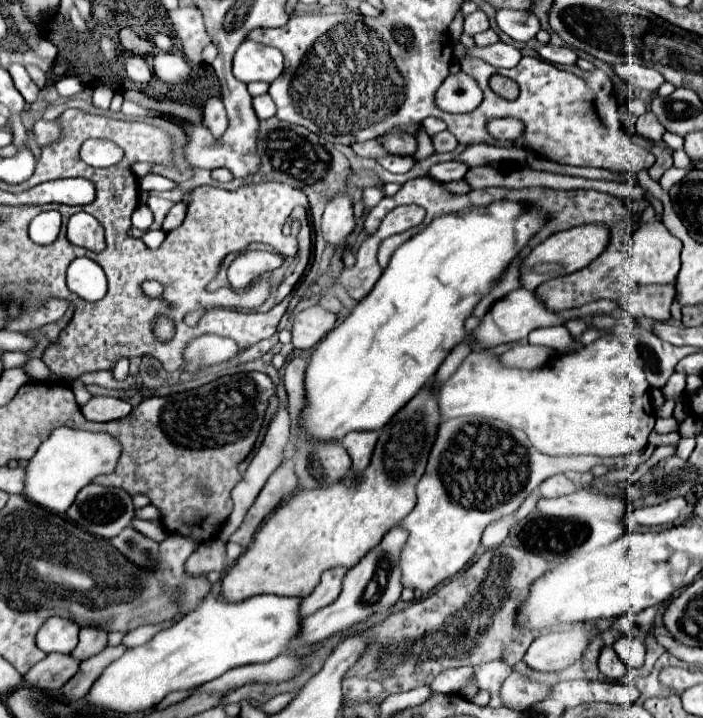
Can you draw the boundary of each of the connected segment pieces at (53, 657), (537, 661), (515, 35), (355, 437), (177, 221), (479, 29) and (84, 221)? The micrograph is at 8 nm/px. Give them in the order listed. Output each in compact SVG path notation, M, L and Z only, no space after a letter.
M51 653L43 661L35 663L23 679L29 687L43 691L57 691L77 673L77 669L79 669L79 661L75 661L71 655Z
M579 623L569 631L557 631L537 637L527 649L523 661L537 671L559 671L575 663L587 645L599 635L593 623Z
M501 9L497 11L497 25L503 33L507 33L515 41L529 41L537 35L539 19L533 11L513 11Z
M353 431L347 433L347 437L343 437L341 445L347 449L351 457L351 469L355 475L359 475L369 465L375 443L377 443L375 431Z
M181 202L176 203L168 212L162 223L162 230L170 232L176 229L183 222L187 211L187 206Z
M475 11L469 17L465 17L465 33L475 37L477 33L483 33L489 29L489 19L483 11Z
M75 213L67 223L67 239L69 243L77 247L85 247L89 251L103 251L105 249L105 237L103 227L99 221L89 213Z

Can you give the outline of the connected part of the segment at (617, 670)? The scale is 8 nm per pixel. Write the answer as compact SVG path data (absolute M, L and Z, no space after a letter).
M603 647L599 655L599 671L607 678L619 681L625 675L627 667L623 661L619 661L619 655L613 647Z

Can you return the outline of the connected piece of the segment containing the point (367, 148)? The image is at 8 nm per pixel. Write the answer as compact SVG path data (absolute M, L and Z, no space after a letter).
M371 139L371 141L365 141L365 143L355 143L355 145L351 145L351 149L353 149L357 155L361 155L361 157L371 157L371 159L379 159L379 157L391 155L387 149L383 151L379 139L377 139L377 141Z

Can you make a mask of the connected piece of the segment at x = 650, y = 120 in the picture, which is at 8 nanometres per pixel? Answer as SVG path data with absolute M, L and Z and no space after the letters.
M647 111L637 119L637 133L649 141L659 143L665 133L665 127L657 121L657 117L651 111Z

